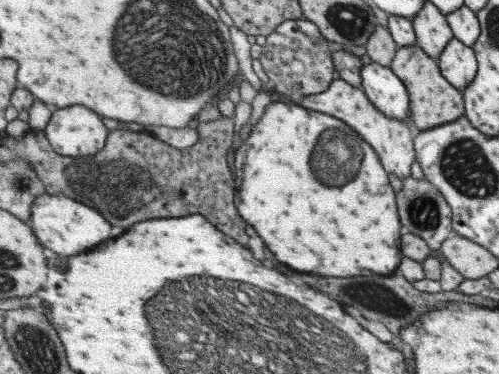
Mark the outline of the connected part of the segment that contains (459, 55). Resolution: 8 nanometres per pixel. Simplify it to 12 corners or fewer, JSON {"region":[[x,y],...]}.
{"region":[[454,37],[438,55],[445,82],[460,92],[476,76],[472,47]]}

